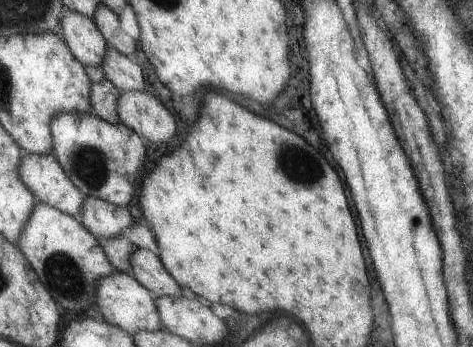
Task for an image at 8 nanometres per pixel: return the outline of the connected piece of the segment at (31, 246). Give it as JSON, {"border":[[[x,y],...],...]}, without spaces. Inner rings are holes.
{"border":[[[37,202],[34,213],[16,243],[36,270],[40,282],[70,313],[86,313],[97,303],[97,281],[102,276],[112,276],[116,271],[107,257],[97,236],[74,216],[68,215],[54,206]]]}

